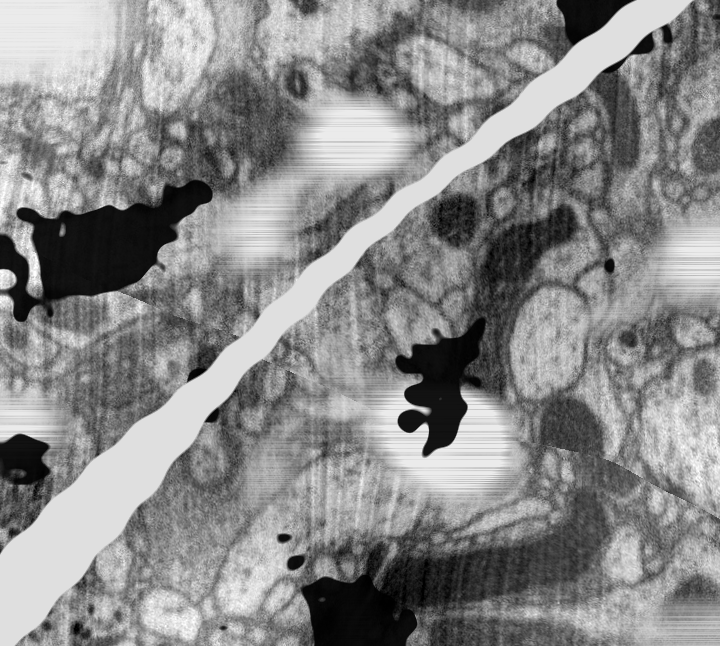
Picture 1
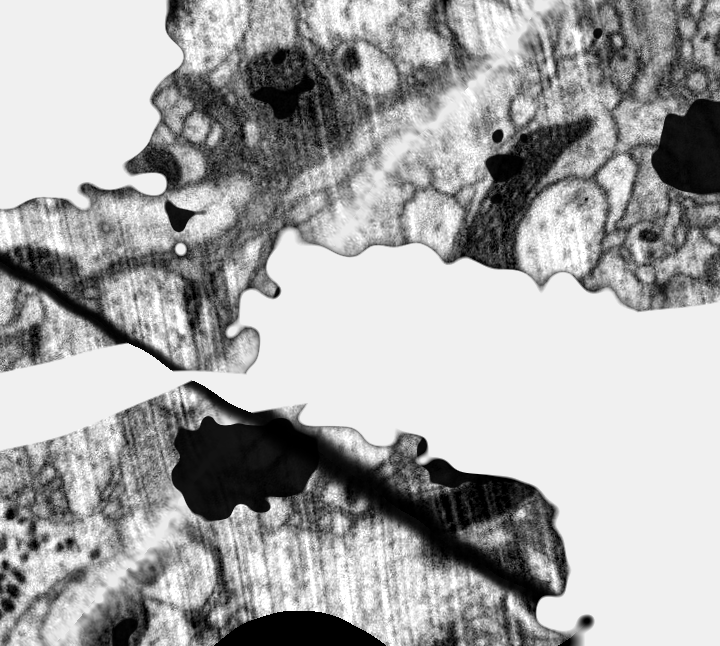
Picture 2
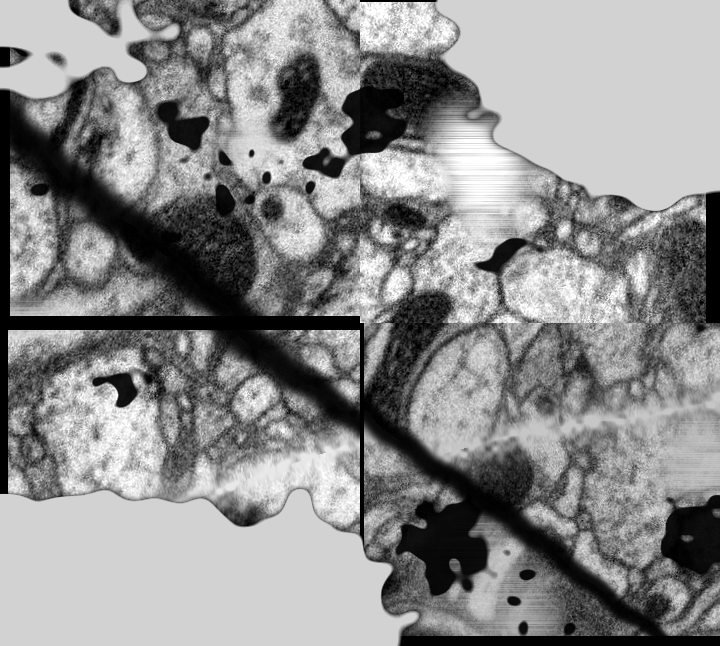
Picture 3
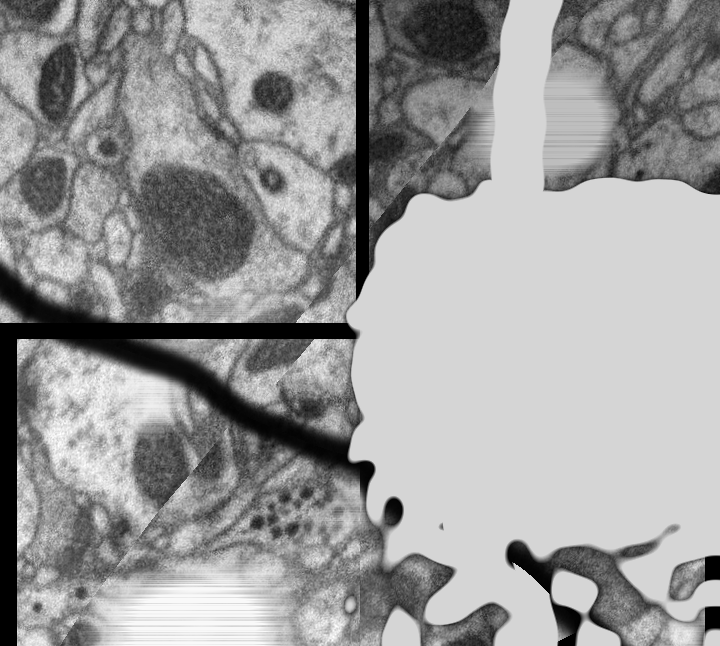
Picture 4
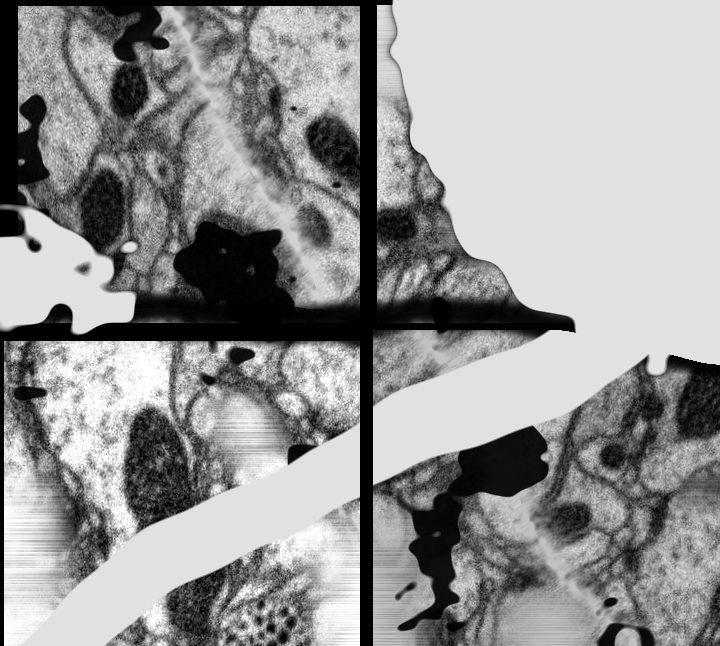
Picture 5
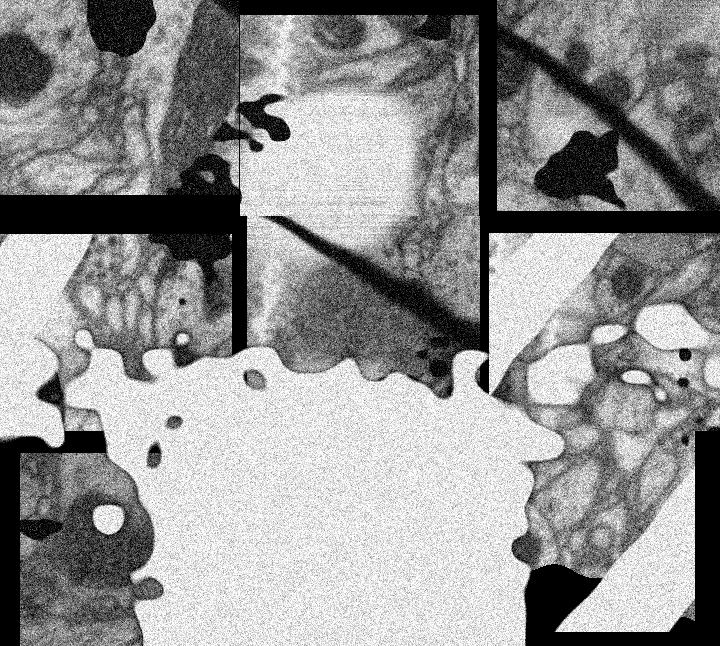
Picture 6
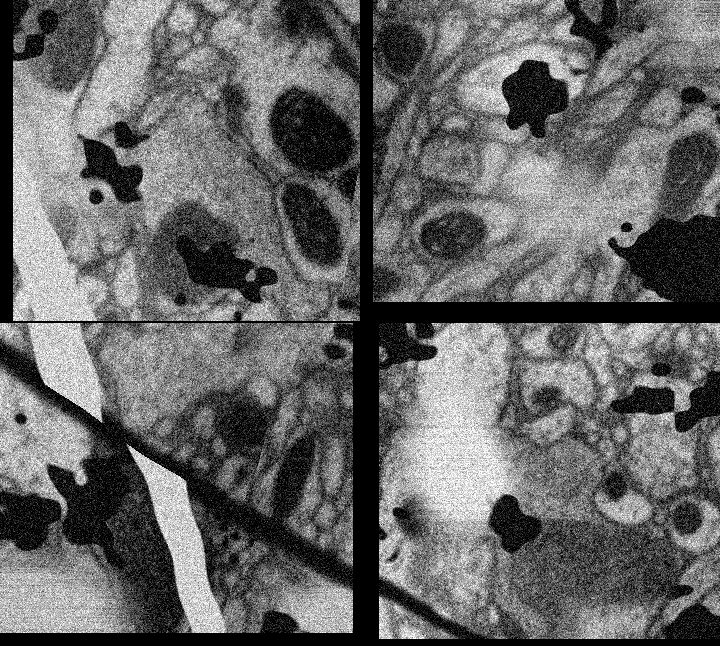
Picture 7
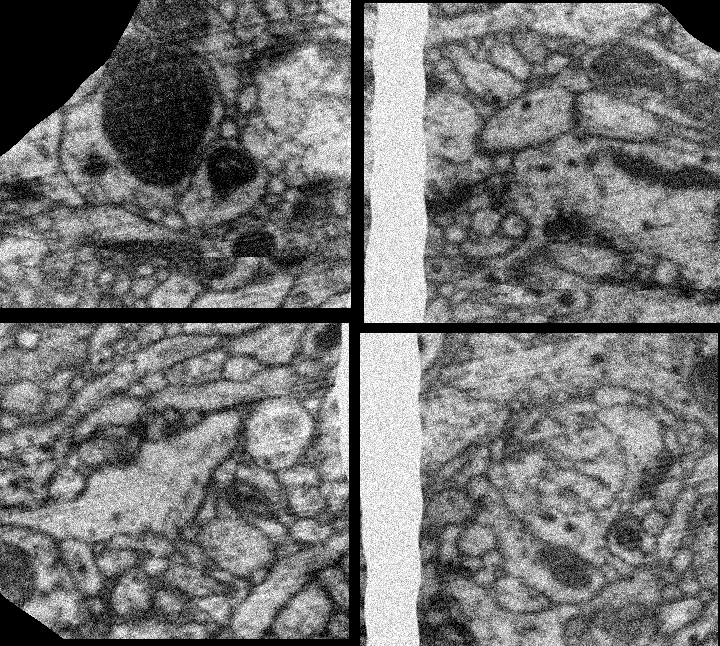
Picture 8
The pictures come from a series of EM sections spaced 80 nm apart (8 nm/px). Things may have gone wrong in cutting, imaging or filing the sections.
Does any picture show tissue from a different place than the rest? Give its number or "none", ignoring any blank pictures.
8

